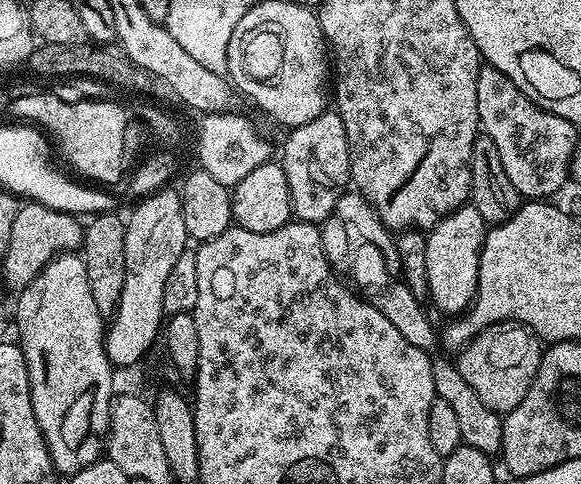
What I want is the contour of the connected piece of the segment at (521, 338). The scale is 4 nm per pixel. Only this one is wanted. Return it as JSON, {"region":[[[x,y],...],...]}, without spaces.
{"region":[[[500,321],[474,336],[458,354],[455,364],[483,403],[497,412],[506,413],[517,407],[530,390],[542,352],[540,338],[533,336],[525,325],[515,321]]]}

